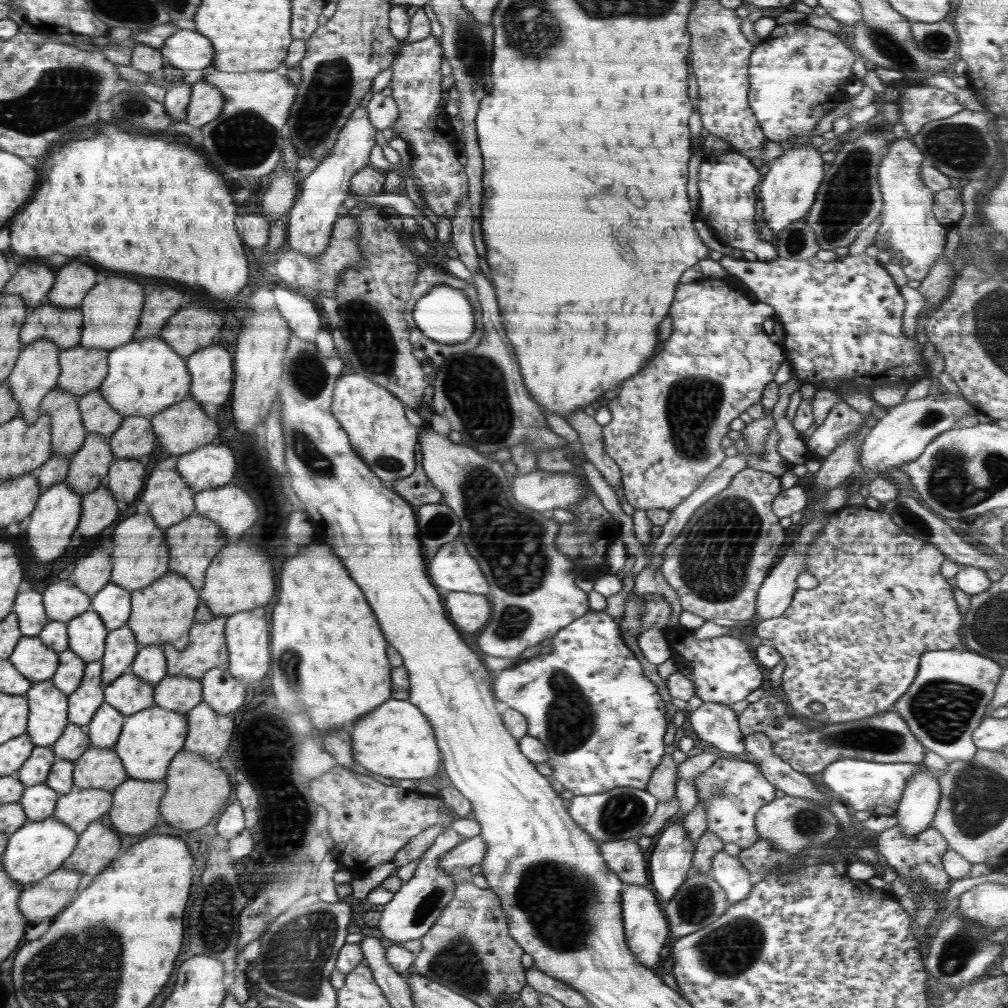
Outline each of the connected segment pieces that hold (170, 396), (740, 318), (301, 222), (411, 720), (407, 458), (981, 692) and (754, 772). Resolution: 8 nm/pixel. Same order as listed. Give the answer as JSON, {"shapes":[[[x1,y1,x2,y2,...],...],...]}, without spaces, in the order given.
{"shapes":[[[158,333,109,350,108,374,101,384,101,395,124,418,132,415,152,417,187,398,190,382,192,377,185,359]],[[702,278,692,284,682,284,676,290,674,296,674,304,670,308,670,316,672,316,672,336,666,340,664,350,636,376,624,380,620,384,618,390,618,398,610,402,608,406,612,413,612,421,603,426,603,440,606,454,610,456,618,468,622,472,621,484,623,484,623,492,625,493,628,504,635,510,646,510,650,508,658,508,671,511,676,508,685,498,688,498,695,488,700,486,702,480,706,478,713,470,726,460,726,454,722,447,722,438,730,432,730,423,740,417,740,414,746,412,752,404,756,404,761,398,768,383,774,380,774,376,780,368,780,364,785,361,786,354,782,350,780,342,772,342,768,338,768,334,763,332,763,324,768,317,773,317,774,308,770,304,752,301,746,297,746,290,729,279]],[[356,107,340,130,333,152,320,161,317,168,300,182,300,192,286,218,286,235,291,250,300,251,310,259,326,251,338,218,338,209,341,210,340,205,351,194,350,178,364,166,370,165,369,157,373,146,376,145,375,137,378,131,370,123,366,107]],[[388,700,368,716,360,718,352,730,351,745,355,762,391,779,434,778,442,764,434,729,426,716,406,700]],[[360,373,340,375,334,388,331,412,350,438,352,448,380,480,410,476,416,466,419,433,407,420,402,403,394,393]],[[936,650,922,654,914,683,893,709,906,721,912,734,927,751,943,759,967,762,974,759,977,746,972,740,973,730,986,716,990,700,1003,674,1001,664,978,656,972,650]],[[720,758,710,766,710,769,696,775,694,786,698,792,698,801,704,802,706,806,707,830,718,835,723,844,734,842,744,849,760,839,756,828,756,812,774,800,777,788,766,780,754,764,736,758]]]}

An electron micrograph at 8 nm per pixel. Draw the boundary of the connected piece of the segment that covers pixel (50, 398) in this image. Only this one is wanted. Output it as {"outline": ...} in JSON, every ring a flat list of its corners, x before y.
{"outline":[[54,388,42,399,40,413,48,413,52,417,53,454,62,455,62,457,72,457,74,454,77,454,88,438,86,428,82,424,83,420,78,396,64,391,64,389]]}

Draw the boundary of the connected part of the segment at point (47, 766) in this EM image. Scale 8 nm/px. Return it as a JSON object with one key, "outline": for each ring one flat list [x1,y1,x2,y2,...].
{"outline":[[35,745,34,750,30,753,30,757,17,770,18,779,26,787,44,783,55,762,55,754,52,751,52,746,43,747]]}

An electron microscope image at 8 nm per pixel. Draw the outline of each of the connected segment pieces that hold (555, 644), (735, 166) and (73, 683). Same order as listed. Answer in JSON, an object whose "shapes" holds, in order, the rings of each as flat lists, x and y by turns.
{"shapes":[[[590,611,585,616,578,618,562,628,554,637,552,637,552,650,548,654,540,654,535,658,519,662,516,668,508,668,500,672,494,680,493,694,498,701,506,702,508,706,518,712,521,712,526,718,527,734,538,738,546,747,549,758,547,766,552,769,552,778,558,780,566,789,569,796,591,795,603,793,618,787,632,787,645,790,650,777,659,766,662,756,669,749,664,744,664,735,667,730,668,720,666,718,665,702,658,694,657,687,643,674,643,668,635,655,626,646,623,639,623,633,619,623,612,618,606,611]],[[730,152,720,156,705,156,700,166,698,190,700,190,700,212,702,222,714,228,720,240,734,249,750,250,758,261,774,261,777,256,774,242,761,238,759,220,758,185,760,172,742,154]],[[72,650,62,652,60,654,60,666,52,678,52,683,69,697,80,686,87,663]]]}

